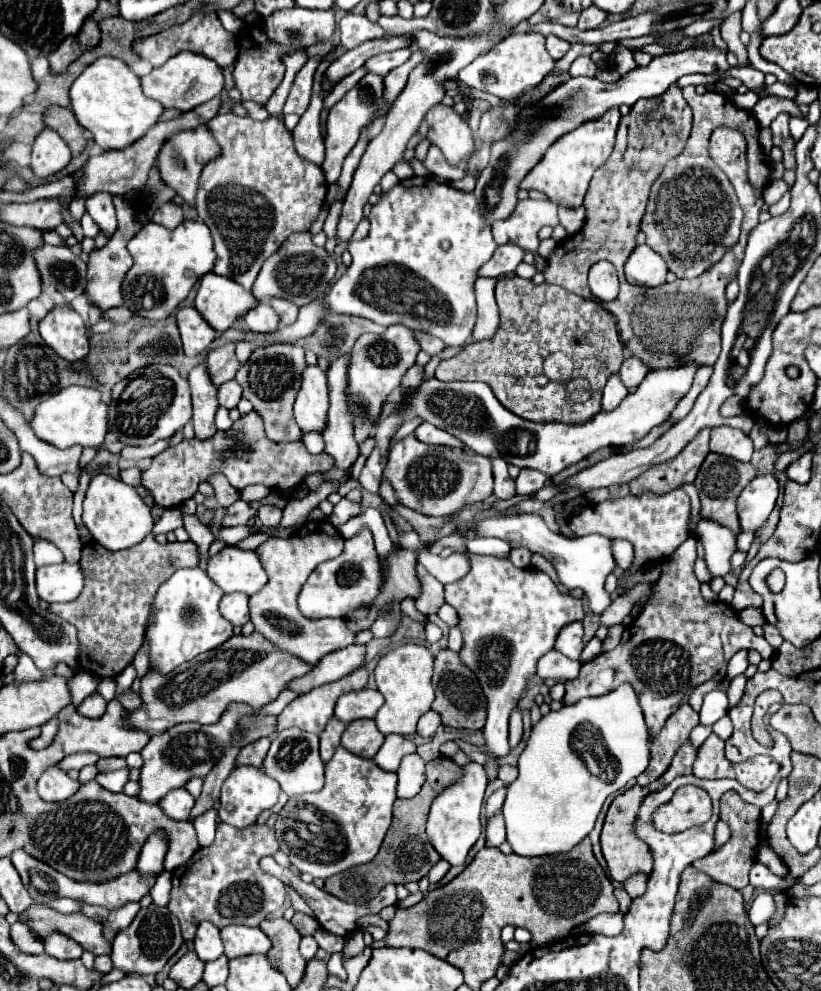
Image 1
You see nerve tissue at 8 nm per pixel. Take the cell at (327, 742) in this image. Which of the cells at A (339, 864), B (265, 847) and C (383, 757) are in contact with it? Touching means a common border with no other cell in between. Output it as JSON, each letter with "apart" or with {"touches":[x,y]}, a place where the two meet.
{"A":{"touches":[333,754]},"B":"apart","C":"apart"}

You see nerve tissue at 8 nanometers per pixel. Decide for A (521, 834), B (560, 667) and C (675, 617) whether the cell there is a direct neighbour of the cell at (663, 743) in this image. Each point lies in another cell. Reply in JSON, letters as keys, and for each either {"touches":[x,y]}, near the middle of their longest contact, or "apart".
{"A":{"touches":[649,759]},"B":"apart","C":{"touches":[667,719]}}

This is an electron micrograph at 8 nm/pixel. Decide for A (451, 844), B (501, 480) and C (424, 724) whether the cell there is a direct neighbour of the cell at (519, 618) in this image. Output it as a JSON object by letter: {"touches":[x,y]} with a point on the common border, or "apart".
{"A":{"touches":[486,772]},"B":"apart","C":"apart"}

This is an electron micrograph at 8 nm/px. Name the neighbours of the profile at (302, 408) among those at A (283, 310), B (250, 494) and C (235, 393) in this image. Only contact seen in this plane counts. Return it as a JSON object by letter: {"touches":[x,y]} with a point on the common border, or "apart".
{"A":"apart","B":"apart","C":"apart"}

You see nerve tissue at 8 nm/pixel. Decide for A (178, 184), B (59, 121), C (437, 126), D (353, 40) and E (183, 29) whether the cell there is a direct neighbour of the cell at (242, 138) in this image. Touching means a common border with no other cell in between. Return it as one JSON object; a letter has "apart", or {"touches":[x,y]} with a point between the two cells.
{"A":{"touches":[208,162]},"B":"apart","C":"apart","D":"apart","E":"apart"}

